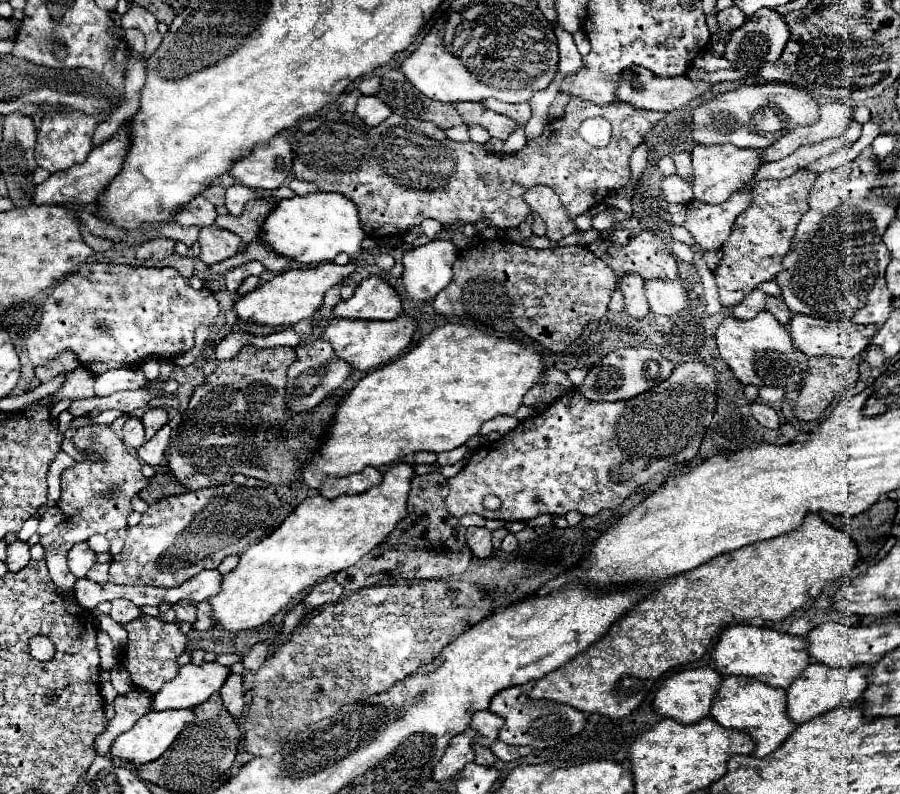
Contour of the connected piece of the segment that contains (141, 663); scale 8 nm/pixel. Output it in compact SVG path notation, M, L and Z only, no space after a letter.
M140 615L138 619L134 619L122 627L128 631L128 643L126 643L126 651L122 651L120 667L124 667L130 673L130 679L138 689L144 689L150 695L158 693L158 689L166 681L170 681L178 675L176 657L182 651L186 651L188 637L178 629L178 623L166 623L166 621L160 621L158 617L150 617L150 615Z

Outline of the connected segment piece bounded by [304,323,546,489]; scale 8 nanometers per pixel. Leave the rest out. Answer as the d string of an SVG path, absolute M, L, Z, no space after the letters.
M446 323L422 337L416 347L400 355L396 361L370 371L352 391L346 393L334 415L330 437L326 437L322 453L318 453L320 457L316 455L306 465L304 483L310 489L318 489L330 475L358 473L364 467L384 467L418 451L442 453L462 447L470 437L478 435L484 421L498 415L514 415L522 405L526 391L544 381L542 357L530 345L514 339L500 339L462 323Z

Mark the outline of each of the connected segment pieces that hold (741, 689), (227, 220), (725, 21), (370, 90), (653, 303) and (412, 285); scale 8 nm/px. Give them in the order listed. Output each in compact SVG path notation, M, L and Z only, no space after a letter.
M724 677L718 695L714 697L714 705L710 707L710 717L726 729L748 733L756 743L752 755L758 759L776 751L788 739L788 733L796 729L796 723L786 715L786 691L746 677Z
M254 199L254 201L246 203L242 215L238 215L238 217L232 217L232 215L216 217L216 223L226 231L236 233L244 243L250 243L258 237L258 227L272 209L274 209L272 203L268 203L264 199Z
M728 7L728 9L720 11L716 17L718 17L718 33L712 35L712 41L722 41L728 33L736 31L746 21L744 13L738 7Z
M366 77L358 83L358 89L362 91L362 95L376 95L378 93L378 85L380 85L380 79L378 77Z
M680 279L676 281L646 281L646 297L650 303L650 309L658 315L674 315L688 307L688 291L684 289L684 283Z
M432 239L422 247L404 253L404 287L414 303L436 297L452 281L452 263L458 249L450 241Z

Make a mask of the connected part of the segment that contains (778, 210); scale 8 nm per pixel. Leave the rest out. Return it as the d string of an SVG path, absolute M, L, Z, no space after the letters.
M800 169L786 179L764 179L754 187L752 203L742 215L738 215L728 241L720 247L722 261L714 271L718 295L722 305L740 303L752 289L764 281L772 281L782 269L780 261L790 251L790 243L798 221L808 211L808 191L814 185L818 173Z

